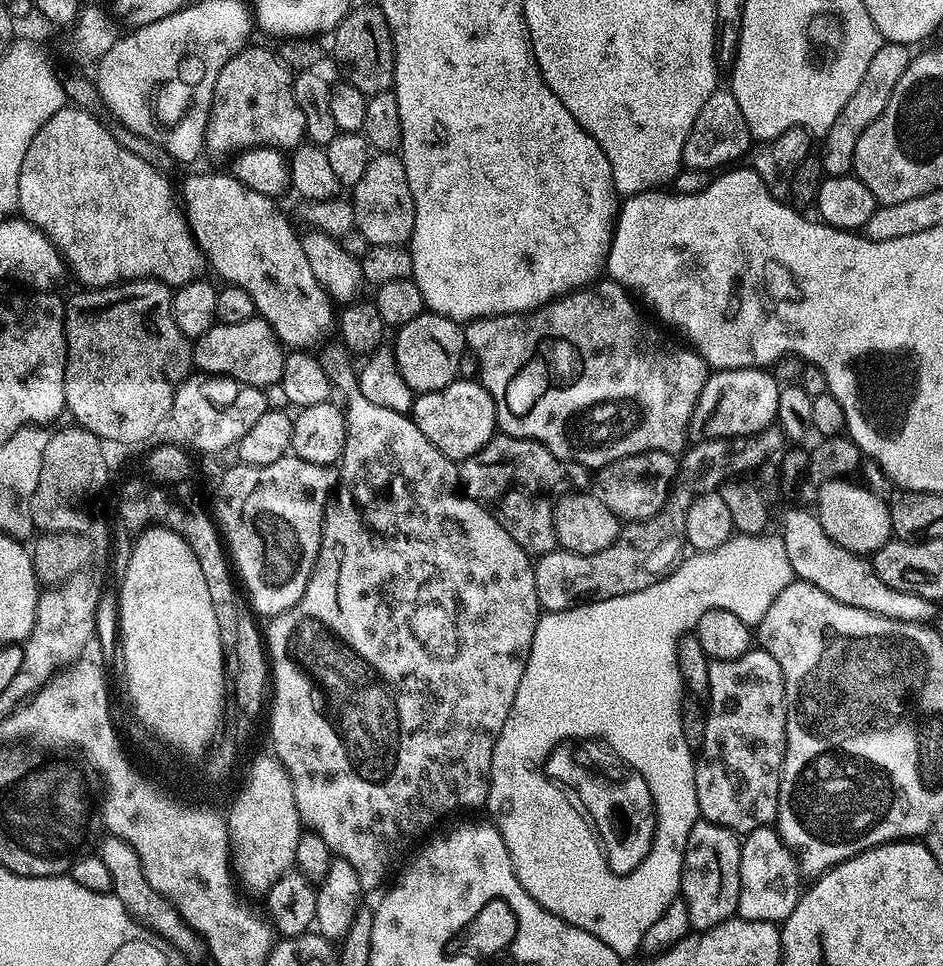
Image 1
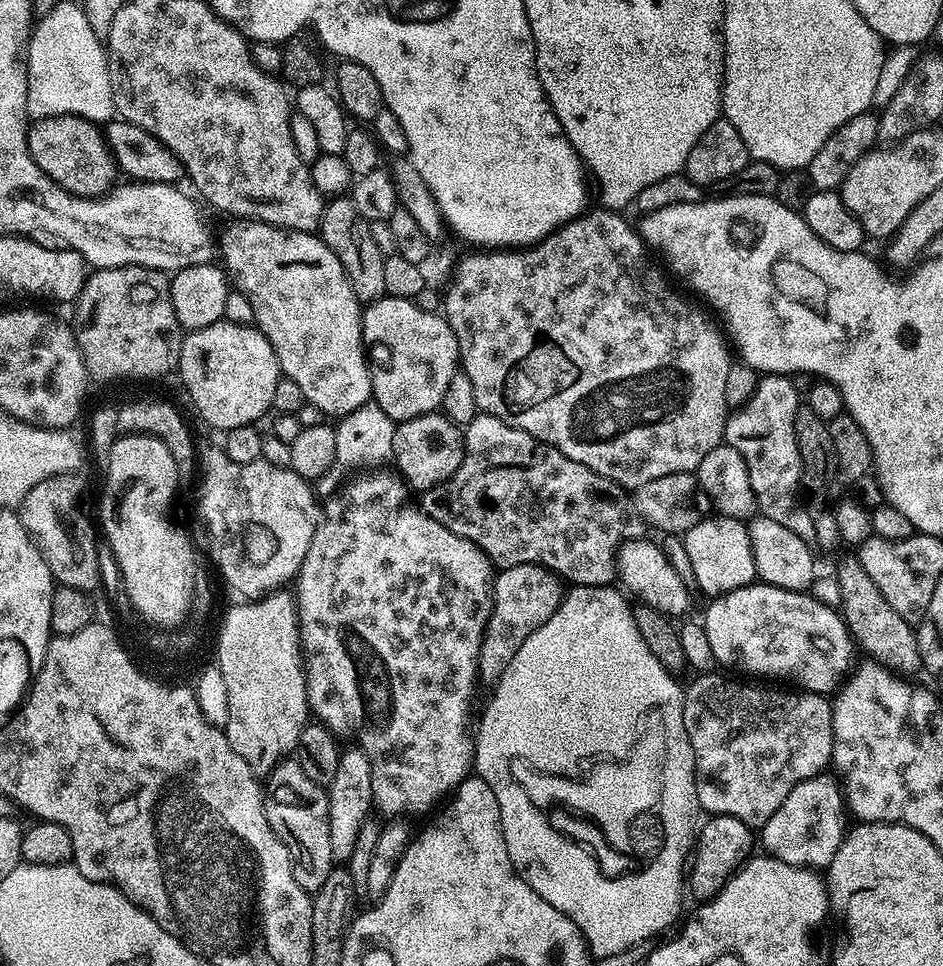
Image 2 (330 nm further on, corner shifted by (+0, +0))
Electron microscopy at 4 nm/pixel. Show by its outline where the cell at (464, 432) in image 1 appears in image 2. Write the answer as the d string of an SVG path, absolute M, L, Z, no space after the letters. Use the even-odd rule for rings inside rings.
M443 411L428 412L413 420L402 420L396 424L393 438L392 460L409 489L423 494L427 488L446 482L458 470L464 457L464 434L461 425L450 422Z

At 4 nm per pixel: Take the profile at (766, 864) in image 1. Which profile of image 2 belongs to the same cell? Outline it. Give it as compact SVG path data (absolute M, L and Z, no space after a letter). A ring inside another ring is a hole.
M828 775L812 776L806 782L798 782L798 786L790 790L786 802L770 814L770 822L766 822L758 832L759 843L760 840L764 843L763 851L767 855L777 856L796 868L827 869L846 835L846 796L841 781L835 775Z

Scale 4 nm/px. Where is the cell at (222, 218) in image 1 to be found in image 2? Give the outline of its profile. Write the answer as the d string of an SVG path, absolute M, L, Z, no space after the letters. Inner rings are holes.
M248 218L243 222L236 222L233 224L236 225L229 230L228 237L222 240L222 260L224 256L222 264L230 273L235 287L239 289L239 291L246 293L250 298L250 302L254 306L254 318L256 319L255 327L259 328L260 333L270 342L270 346L274 350L274 354L280 363L281 373L283 373L287 379L298 382L298 390L302 390L305 401L314 406L318 406L318 410L322 410L325 417L328 418L332 418L332 416L334 416L334 418L341 418L354 410L358 410L359 407L363 406L363 404L368 401L371 401L372 374L370 365L366 359L364 335L362 334L362 326L360 325L362 301L354 294L354 290L346 278L346 270L342 270L342 262L338 262L334 250L330 250L326 246L326 242L320 239L319 235L311 232L299 232L298 230L290 230L289 228L275 228L273 224L264 224L262 221L255 218Z

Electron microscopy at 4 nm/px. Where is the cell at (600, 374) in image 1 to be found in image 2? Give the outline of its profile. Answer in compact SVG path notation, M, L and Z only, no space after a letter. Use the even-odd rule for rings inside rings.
M585 211L569 224L563 224L551 232L544 240L523 248L472 250L469 256L461 258L448 284L448 292L446 288L443 293L442 315L450 330L454 330L460 351L459 367L466 378L470 378L470 386L474 386L474 402L483 415L498 418L530 434L535 440L554 446L566 454L566 458L582 462L582 466L610 478L625 490L635 490L666 474L695 473L702 458L722 443L724 422L730 415L726 400L726 376L734 360L728 357L730 344L721 325L699 303L691 304L686 297L679 296L672 289L671 282L664 277L665 269L648 257L650 249L639 231L633 225L631 228L620 217L623 215L619 211L599 211Z

